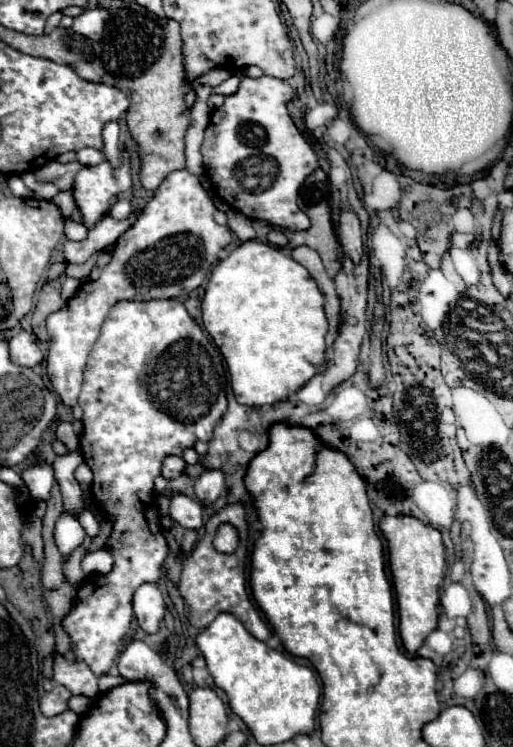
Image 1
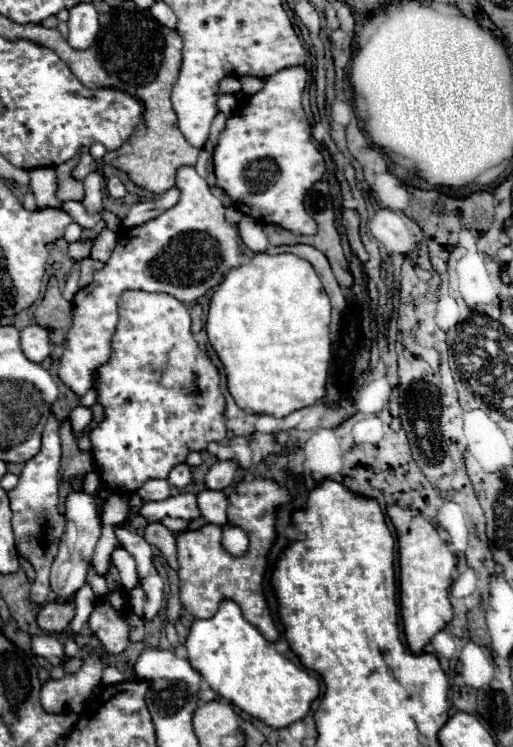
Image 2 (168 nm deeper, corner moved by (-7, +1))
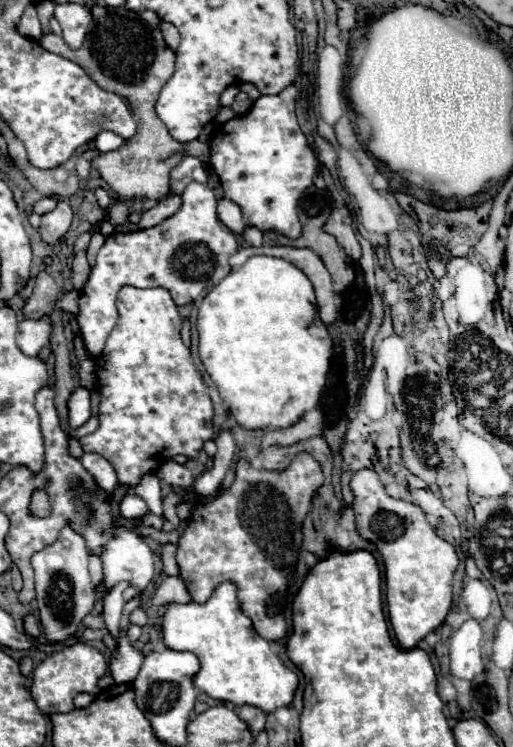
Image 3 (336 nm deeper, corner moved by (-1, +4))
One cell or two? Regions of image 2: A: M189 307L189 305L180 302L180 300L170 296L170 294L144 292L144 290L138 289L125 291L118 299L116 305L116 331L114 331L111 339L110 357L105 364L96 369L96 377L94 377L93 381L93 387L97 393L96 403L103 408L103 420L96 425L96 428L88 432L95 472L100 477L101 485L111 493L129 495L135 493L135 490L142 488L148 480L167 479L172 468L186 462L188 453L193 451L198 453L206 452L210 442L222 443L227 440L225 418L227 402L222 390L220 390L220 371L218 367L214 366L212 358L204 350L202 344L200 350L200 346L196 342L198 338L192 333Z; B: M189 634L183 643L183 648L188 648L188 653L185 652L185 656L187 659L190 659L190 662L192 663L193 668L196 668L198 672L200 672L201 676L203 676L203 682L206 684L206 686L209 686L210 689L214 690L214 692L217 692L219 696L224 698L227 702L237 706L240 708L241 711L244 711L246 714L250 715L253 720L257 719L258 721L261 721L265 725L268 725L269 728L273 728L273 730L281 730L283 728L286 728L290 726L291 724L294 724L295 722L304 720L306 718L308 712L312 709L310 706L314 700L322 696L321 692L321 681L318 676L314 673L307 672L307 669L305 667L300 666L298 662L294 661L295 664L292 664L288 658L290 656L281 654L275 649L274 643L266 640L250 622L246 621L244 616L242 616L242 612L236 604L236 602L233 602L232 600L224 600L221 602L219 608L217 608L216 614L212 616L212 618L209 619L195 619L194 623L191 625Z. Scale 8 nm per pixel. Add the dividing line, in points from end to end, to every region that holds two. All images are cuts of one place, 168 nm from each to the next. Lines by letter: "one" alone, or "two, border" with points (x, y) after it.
A: one
B: one

